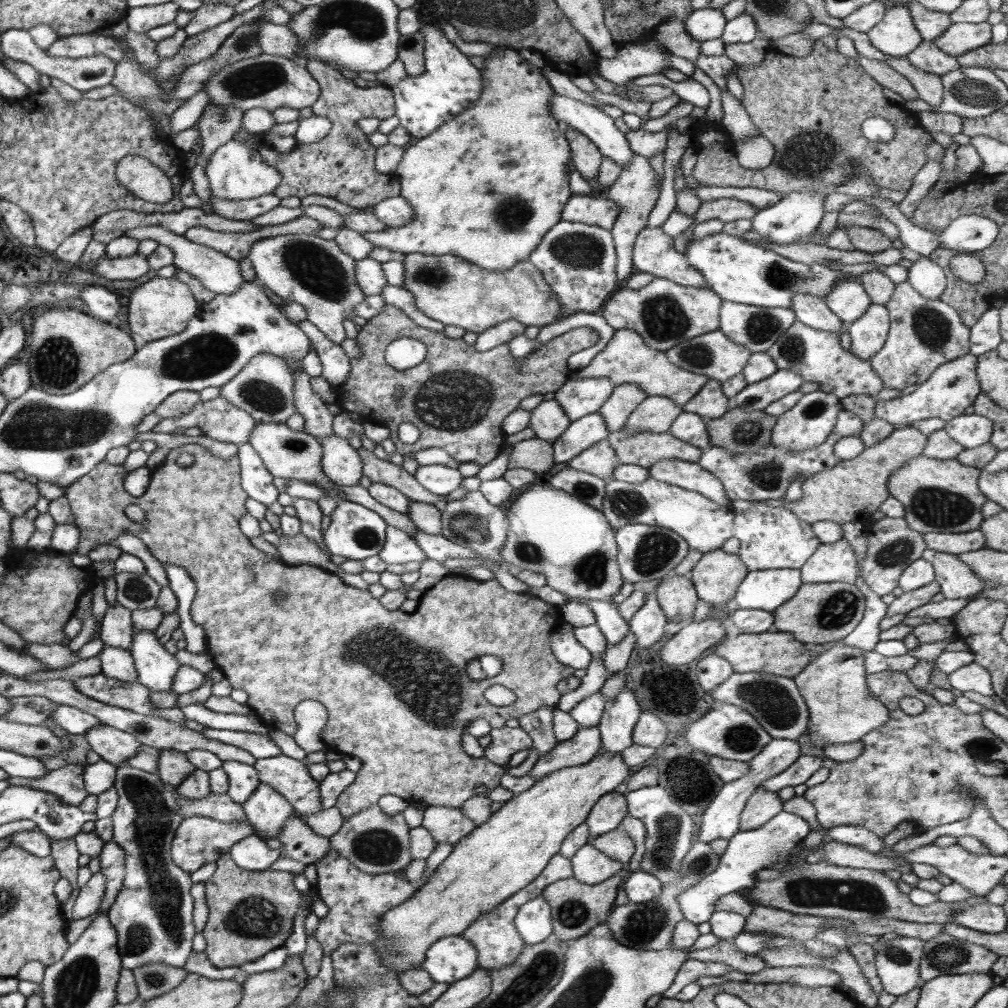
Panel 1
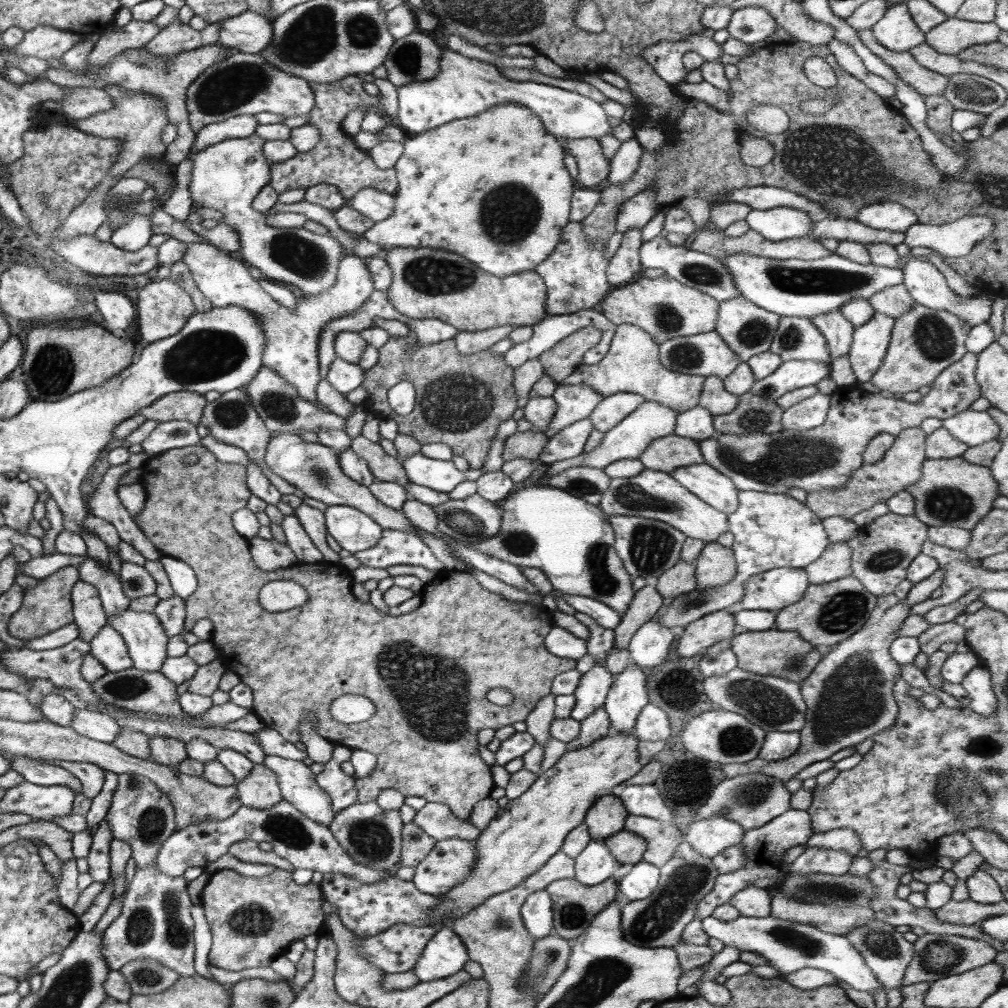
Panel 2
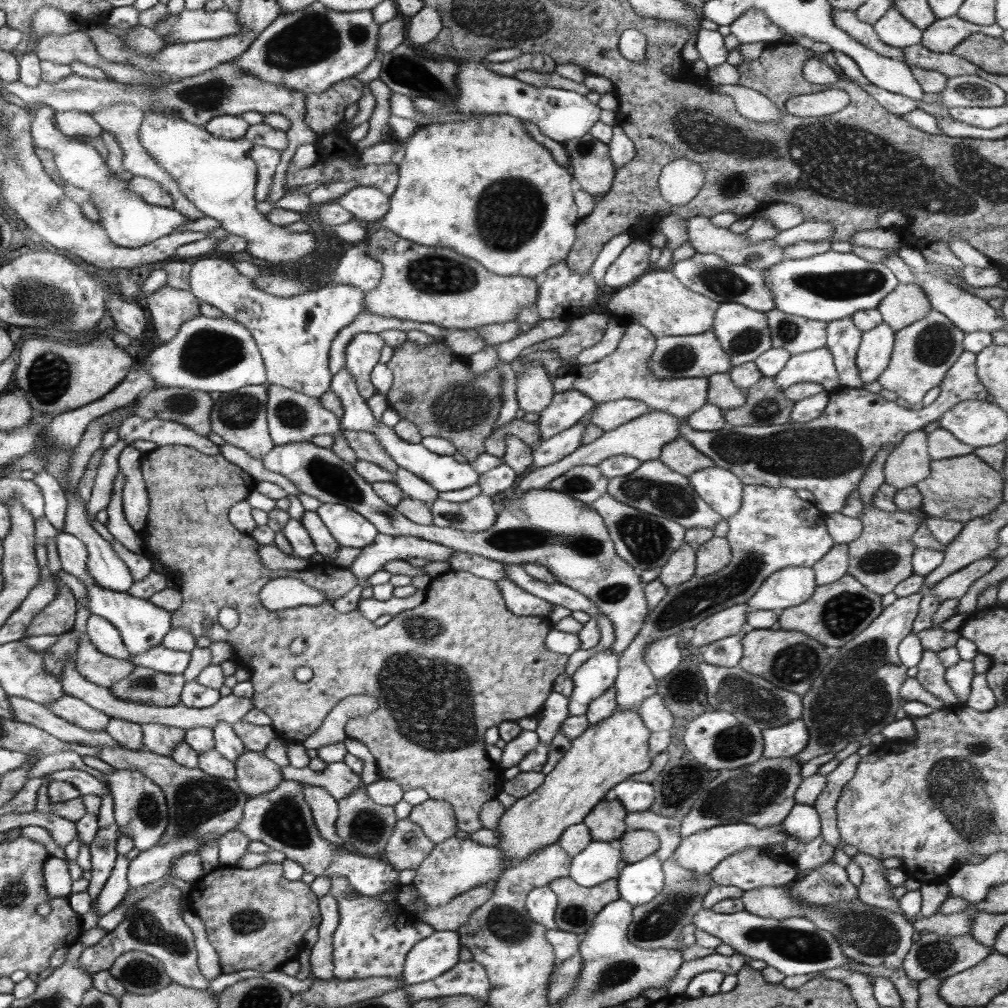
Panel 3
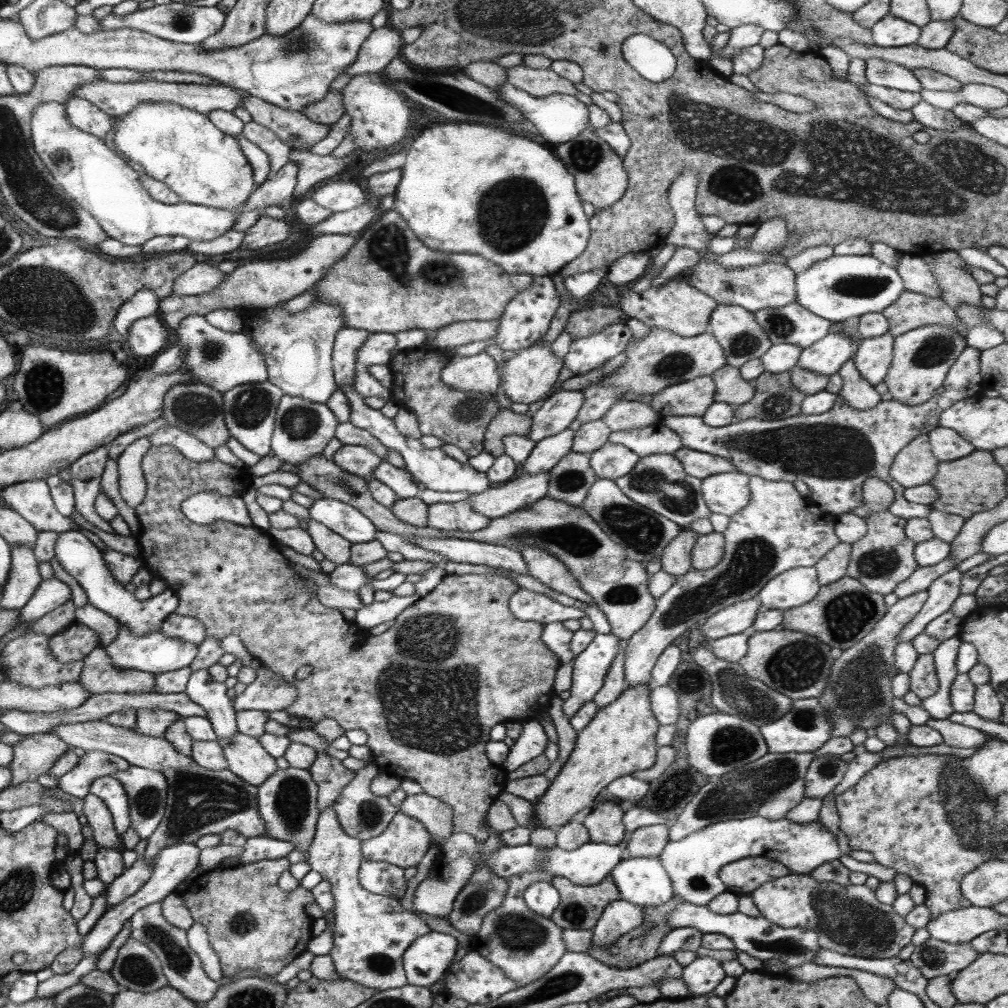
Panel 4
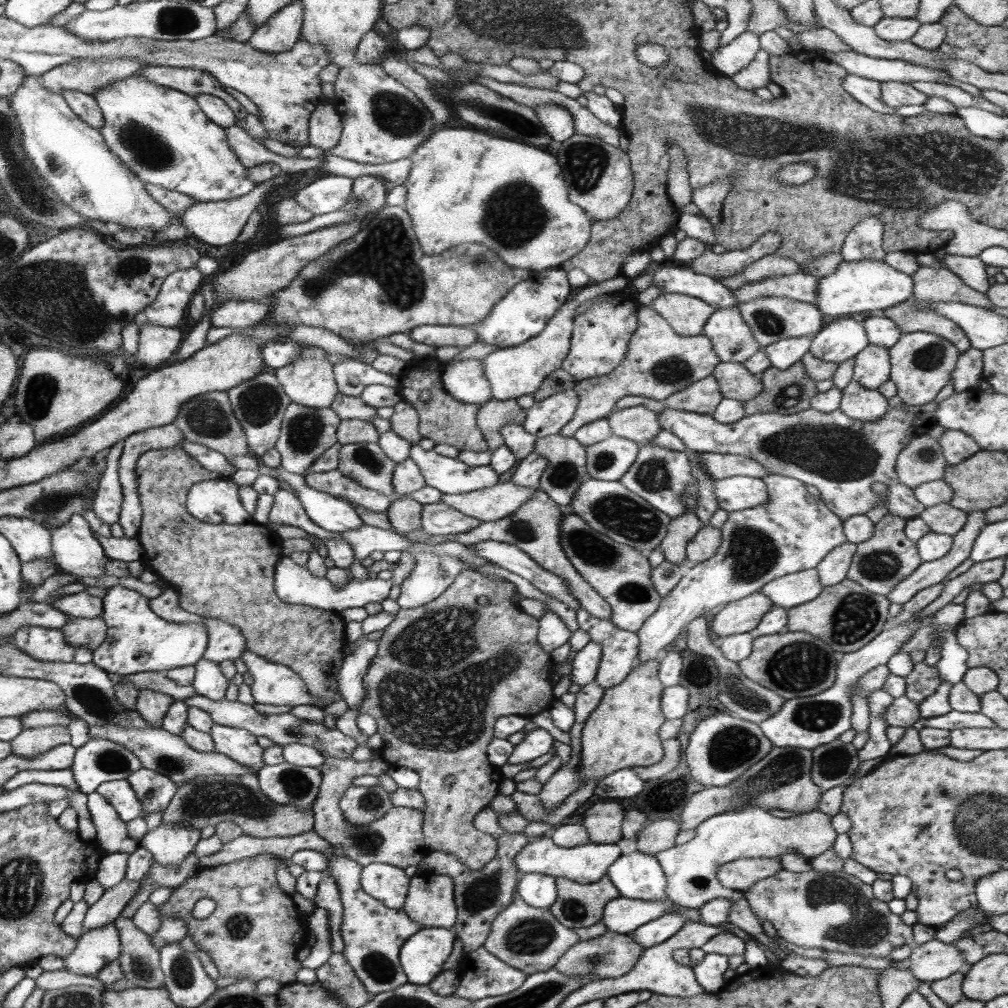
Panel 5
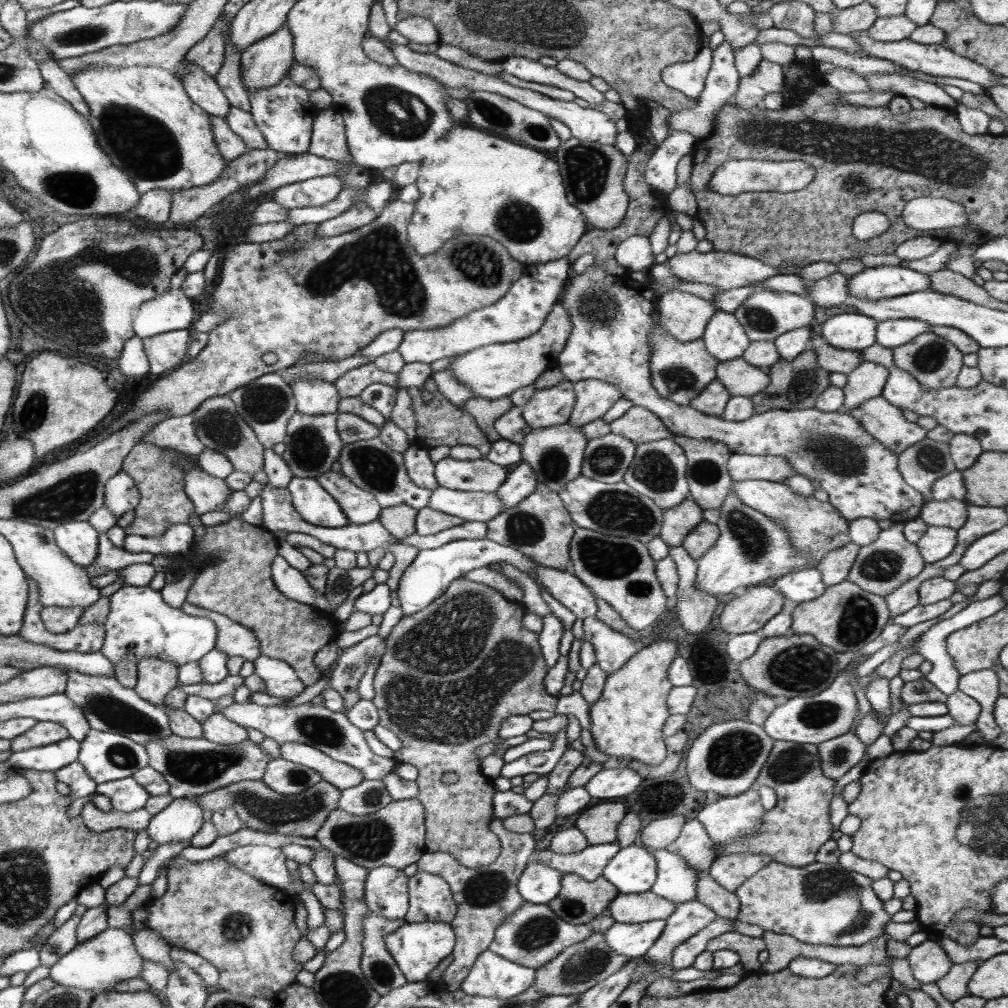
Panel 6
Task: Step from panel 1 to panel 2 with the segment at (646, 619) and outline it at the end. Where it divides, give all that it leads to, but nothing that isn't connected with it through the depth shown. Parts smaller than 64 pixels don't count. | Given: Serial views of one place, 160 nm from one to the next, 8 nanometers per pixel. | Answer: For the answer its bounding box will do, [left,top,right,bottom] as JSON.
[628,618,674,670]

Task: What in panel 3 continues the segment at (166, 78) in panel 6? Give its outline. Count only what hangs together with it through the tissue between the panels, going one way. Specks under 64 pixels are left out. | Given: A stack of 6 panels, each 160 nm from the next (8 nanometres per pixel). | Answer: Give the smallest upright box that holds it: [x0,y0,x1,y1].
[138,110,318,264]

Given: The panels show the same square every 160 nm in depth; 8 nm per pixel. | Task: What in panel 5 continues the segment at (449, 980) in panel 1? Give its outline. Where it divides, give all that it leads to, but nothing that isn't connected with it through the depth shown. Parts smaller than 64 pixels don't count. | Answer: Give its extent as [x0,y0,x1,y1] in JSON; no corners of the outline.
[399,928,455,984]

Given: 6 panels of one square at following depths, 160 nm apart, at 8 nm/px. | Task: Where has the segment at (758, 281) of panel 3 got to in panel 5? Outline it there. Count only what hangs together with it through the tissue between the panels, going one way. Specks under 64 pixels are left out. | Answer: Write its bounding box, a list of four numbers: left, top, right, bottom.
[734,273,820,306]

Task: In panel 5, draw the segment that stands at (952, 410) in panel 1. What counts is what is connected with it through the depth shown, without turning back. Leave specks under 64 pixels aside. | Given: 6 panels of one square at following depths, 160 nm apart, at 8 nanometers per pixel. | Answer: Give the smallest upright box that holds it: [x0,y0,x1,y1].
[658,348,983,520]

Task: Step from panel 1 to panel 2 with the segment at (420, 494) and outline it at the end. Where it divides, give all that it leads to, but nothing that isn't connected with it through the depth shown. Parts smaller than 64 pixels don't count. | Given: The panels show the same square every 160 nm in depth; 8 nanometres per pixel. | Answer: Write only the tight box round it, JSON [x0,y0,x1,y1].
[350,435,409,489]

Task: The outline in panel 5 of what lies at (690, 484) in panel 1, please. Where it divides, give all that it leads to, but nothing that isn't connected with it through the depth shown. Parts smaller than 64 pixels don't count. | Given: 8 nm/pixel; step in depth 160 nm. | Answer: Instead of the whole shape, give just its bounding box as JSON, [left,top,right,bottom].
[713,476,768,512]

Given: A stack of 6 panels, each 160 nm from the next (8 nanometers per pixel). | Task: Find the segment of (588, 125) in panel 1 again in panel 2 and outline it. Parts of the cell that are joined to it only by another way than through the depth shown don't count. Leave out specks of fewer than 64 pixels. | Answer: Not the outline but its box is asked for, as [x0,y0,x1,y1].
[395,49,611,140]

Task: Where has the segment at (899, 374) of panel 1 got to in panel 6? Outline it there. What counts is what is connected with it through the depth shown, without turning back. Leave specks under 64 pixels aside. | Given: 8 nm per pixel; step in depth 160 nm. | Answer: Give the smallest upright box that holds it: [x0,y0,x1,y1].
[892,332,963,390]

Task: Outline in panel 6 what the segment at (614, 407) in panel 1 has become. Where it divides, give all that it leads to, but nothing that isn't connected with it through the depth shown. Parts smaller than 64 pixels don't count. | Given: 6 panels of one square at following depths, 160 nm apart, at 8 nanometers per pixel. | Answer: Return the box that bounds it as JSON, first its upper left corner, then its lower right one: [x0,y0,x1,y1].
[609,405,675,445]

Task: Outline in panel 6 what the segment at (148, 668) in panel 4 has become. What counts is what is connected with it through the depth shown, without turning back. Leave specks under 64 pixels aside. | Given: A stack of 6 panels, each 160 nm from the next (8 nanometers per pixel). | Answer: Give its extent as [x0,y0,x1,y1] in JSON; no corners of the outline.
[100,586,218,666]

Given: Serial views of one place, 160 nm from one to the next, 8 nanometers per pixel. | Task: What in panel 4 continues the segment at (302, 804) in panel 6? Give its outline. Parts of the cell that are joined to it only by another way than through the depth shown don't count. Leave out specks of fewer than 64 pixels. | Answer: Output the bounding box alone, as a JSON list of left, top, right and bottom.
[144,764,266,866]

